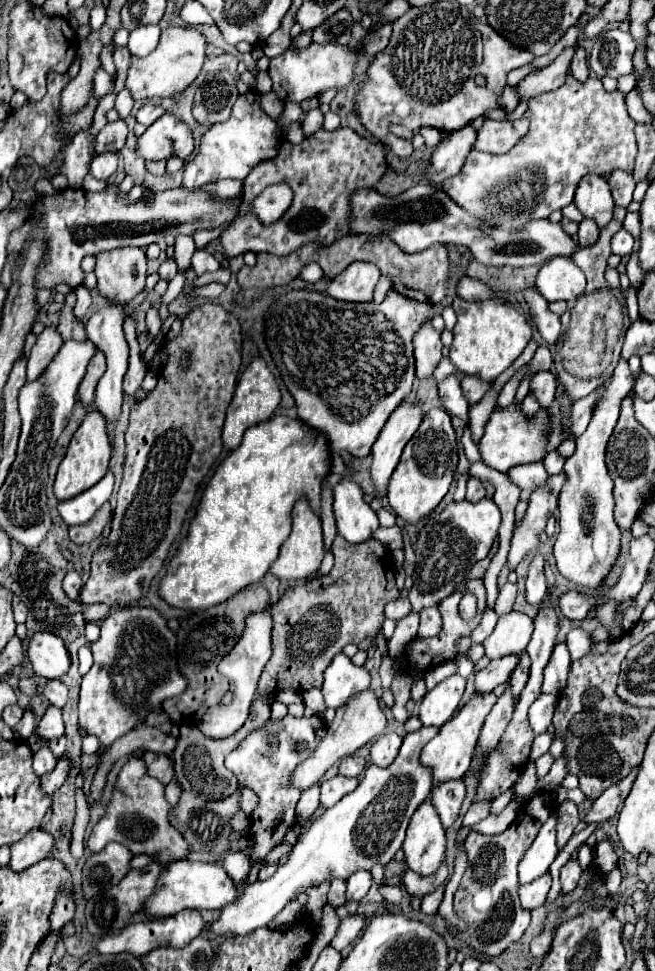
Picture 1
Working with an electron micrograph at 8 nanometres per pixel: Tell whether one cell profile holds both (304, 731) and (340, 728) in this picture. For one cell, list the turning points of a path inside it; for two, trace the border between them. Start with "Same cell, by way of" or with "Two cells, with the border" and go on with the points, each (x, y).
Two cells, with the border (303, 791), (293, 785), (293, 771), (296, 771), (299, 763), (312, 757), (313, 751), (316, 750), (326, 735), (327, 725)

